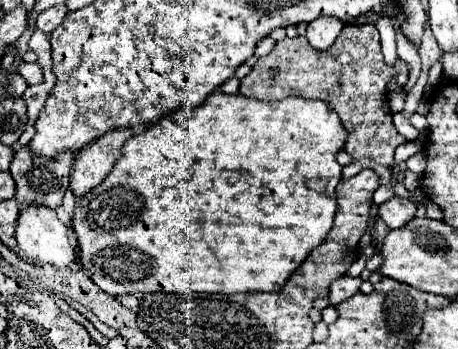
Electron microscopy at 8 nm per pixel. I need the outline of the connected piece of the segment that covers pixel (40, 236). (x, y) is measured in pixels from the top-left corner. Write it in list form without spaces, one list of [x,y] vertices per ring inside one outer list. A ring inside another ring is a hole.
[[[30,206],[26,210],[20,210],[18,216],[18,226],[16,226],[16,242],[20,250],[26,254],[26,258],[34,262],[44,262],[52,264],[60,270],[70,270],[70,264],[76,262],[76,250],[70,244],[68,238],[68,226],[64,226],[58,218],[56,212],[44,206]]]

